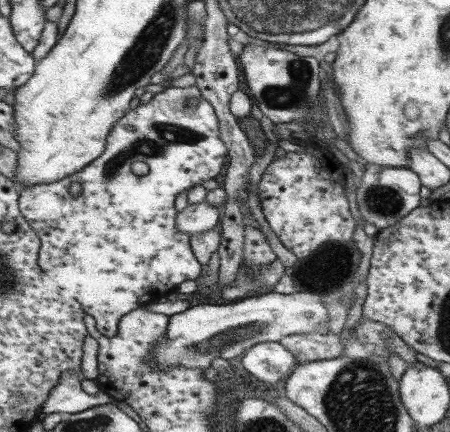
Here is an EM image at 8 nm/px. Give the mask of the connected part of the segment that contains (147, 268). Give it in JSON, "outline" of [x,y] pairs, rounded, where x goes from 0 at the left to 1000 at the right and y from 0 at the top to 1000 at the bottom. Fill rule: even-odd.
{"outline":[[[369,197],[367,208],[347,218],[333,236],[307,241],[300,252],[284,252],[276,264],[276,271],[258,287],[251,308],[242,317],[242,338],[233,350],[233,356],[216,368],[213,375],[204,375],[187,394],[176,396],[171,403],[158,405],[151,412],[136,414],[124,424],[89,426],[80,433],[56,435],[47,442],[47,486],[58,505],[67,509],[67,516],[76,519],[76,530],[93,546],[93,618],[102,627],[111,627],[120,634],[120,641],[129,646],[131,660],[149,671],[151,678],[169,690],[178,701],[184,701],[184,711],[196,727],[207,729],[220,748],[220,764],[231,775],[253,780],[264,773],[269,764],[269,743],[280,727],[302,718],[307,711],[327,708],[329,697],[338,692],[351,692],[356,683],[364,685],[369,674],[387,669],[391,660],[400,660],[404,650],[418,650],[418,646],[433,646],[444,641],[449,632],[449,613],[436,604],[431,586],[427,586],[427,572],[422,572],[422,558],[418,558],[418,542],[413,537],[396,539],[391,535],[391,495],[396,493],[387,481],[387,465],[391,465],[391,451],[409,442],[420,444],[422,438],[436,433],[436,428],[449,428],[453,419],[467,419],[476,414],[480,405],[493,400],[493,387],[498,377],[507,373],[509,340],[491,322],[491,303],[484,303],[484,280],[480,280],[480,266],[476,266],[476,252],[467,248],[464,231],[453,225],[444,225],[444,206],[433,199],[427,201],[378,201]],[[298,373],[316,373],[327,377],[331,398],[324,405],[307,407],[289,394],[291,377]],[[178,421],[184,433],[182,451],[169,456],[160,451],[156,433],[160,424]]]}

